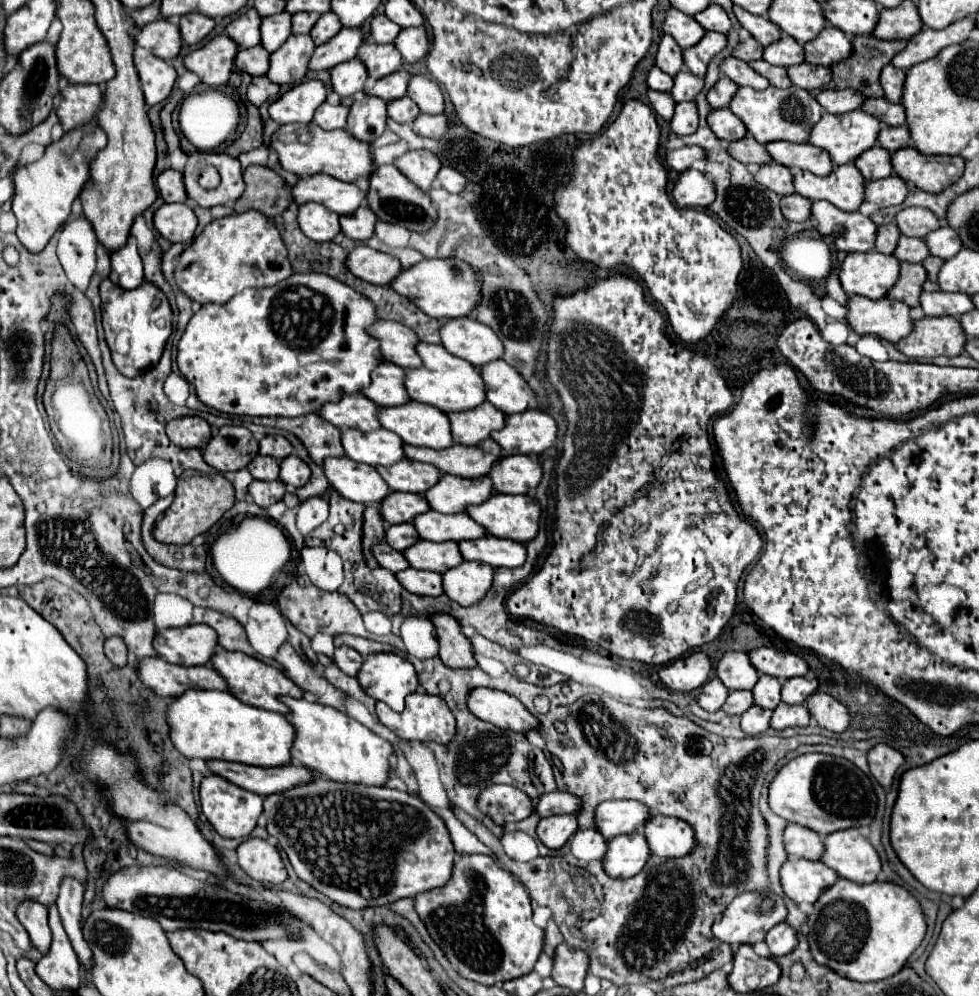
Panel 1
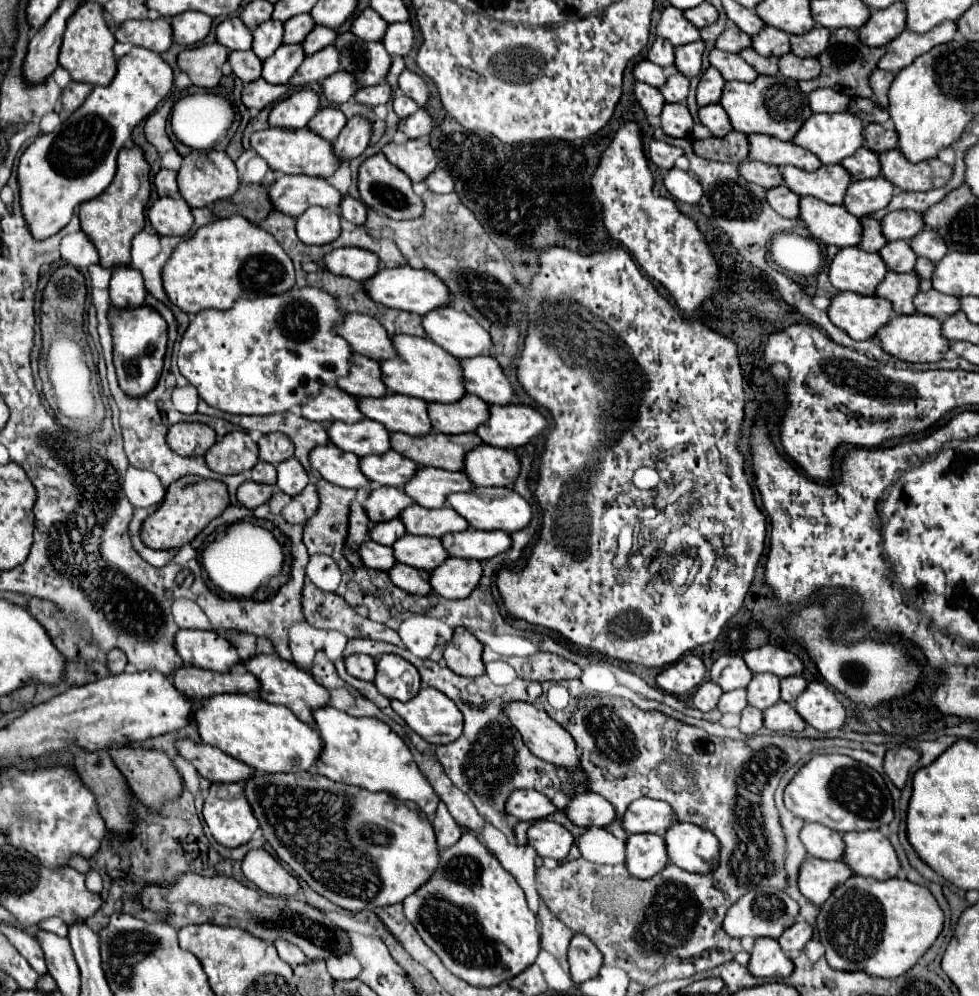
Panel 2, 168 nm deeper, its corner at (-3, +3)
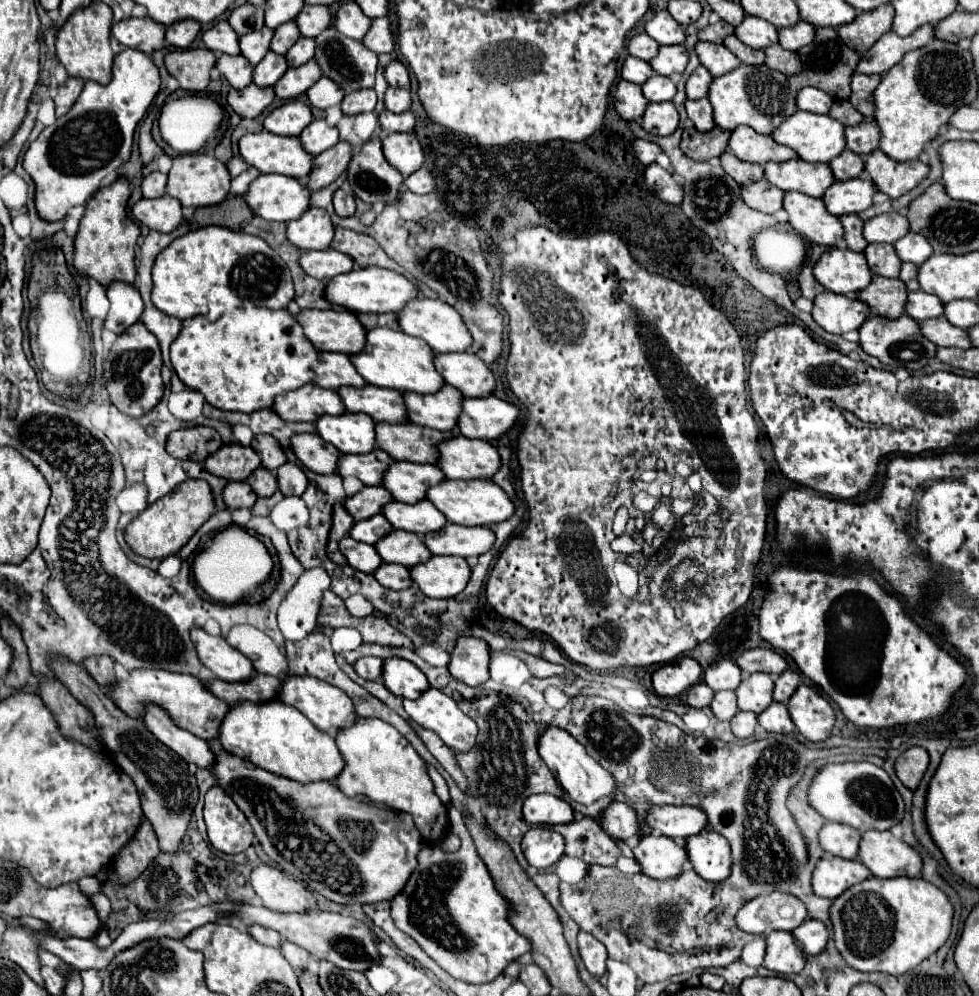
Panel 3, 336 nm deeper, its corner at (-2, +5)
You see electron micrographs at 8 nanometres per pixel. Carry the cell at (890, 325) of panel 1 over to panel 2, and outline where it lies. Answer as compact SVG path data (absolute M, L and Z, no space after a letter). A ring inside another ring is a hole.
M840 292L832 298L828 308L830 320L848 332L854 340L872 340L878 330L894 316L892 302L880 296L862 296L852 292Z

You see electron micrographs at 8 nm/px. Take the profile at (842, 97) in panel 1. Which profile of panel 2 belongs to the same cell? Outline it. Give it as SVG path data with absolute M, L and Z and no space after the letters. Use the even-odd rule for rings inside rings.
M820 88L810 94L810 106L814 112L846 112L850 98L832 88Z

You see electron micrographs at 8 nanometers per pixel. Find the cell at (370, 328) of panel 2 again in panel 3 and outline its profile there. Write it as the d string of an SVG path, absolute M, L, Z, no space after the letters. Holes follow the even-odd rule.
M299 310L293 312L307 340L321 352L359 352L365 344L365 328L355 314L345 310Z

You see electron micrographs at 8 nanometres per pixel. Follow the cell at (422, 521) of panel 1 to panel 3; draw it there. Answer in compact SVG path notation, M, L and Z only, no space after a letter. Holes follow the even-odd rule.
M419 500L417 504L389 502L381 508L381 514L393 528L407 530L419 536L439 530L443 528L443 524L447 524L447 518L429 500Z

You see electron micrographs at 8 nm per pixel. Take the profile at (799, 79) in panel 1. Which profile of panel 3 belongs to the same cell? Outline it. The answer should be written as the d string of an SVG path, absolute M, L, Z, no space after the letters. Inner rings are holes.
M779 44L767 46L763 52L765 52L765 64L771 70L779 70L787 76L793 76L795 72L799 72L799 56L795 56L795 52L789 52Z

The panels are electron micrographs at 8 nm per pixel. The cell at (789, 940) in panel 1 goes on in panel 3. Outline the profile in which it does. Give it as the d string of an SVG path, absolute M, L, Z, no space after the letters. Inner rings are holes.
M807 920L803 926L793 930L793 938L807 954L821 954L827 946L829 932L821 920Z

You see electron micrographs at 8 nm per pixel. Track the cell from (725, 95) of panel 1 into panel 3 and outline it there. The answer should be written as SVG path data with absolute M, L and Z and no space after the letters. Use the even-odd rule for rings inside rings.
M697 66L695 72L689 76L687 84L685 84L685 92L687 92L687 98L689 100L699 100L699 98L705 98L707 96L707 84L713 80L713 76L703 68L703 66Z

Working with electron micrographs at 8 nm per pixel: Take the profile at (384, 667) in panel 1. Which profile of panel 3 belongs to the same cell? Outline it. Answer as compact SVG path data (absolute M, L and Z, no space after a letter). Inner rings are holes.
M401 658L385 660L383 684L391 694L401 698L419 698L429 688L425 674L413 662Z

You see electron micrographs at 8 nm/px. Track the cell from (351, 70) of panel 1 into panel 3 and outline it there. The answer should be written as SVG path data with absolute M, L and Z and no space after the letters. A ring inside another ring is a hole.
M321 76L309 90L307 90L307 98L309 98L309 104L315 106L315 108L329 108L329 106L335 106L343 100L345 92L337 86L337 84L331 84L331 80L327 80L325 76Z

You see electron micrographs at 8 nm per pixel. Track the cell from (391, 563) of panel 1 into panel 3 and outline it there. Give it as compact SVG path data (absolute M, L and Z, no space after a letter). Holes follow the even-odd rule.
M343 538L339 540L339 552L347 558L347 564L355 570L361 570L365 574L373 574L375 568L379 568L381 560L379 554L375 552L375 546L357 542L353 538Z

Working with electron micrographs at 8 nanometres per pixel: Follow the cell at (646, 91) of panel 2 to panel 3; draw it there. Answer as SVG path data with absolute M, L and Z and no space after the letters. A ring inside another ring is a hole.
M619 80L615 88L615 110L623 120L637 120L643 114L647 100L643 100L641 86L635 86L627 80Z

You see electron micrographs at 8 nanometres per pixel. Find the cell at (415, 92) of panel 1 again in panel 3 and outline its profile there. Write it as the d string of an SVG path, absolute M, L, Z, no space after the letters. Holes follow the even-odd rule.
M399 60L389 62L385 66L385 70L383 70L383 76L389 82L389 86L393 86L393 88L409 88L409 84L411 84L409 72L407 72L407 68Z

